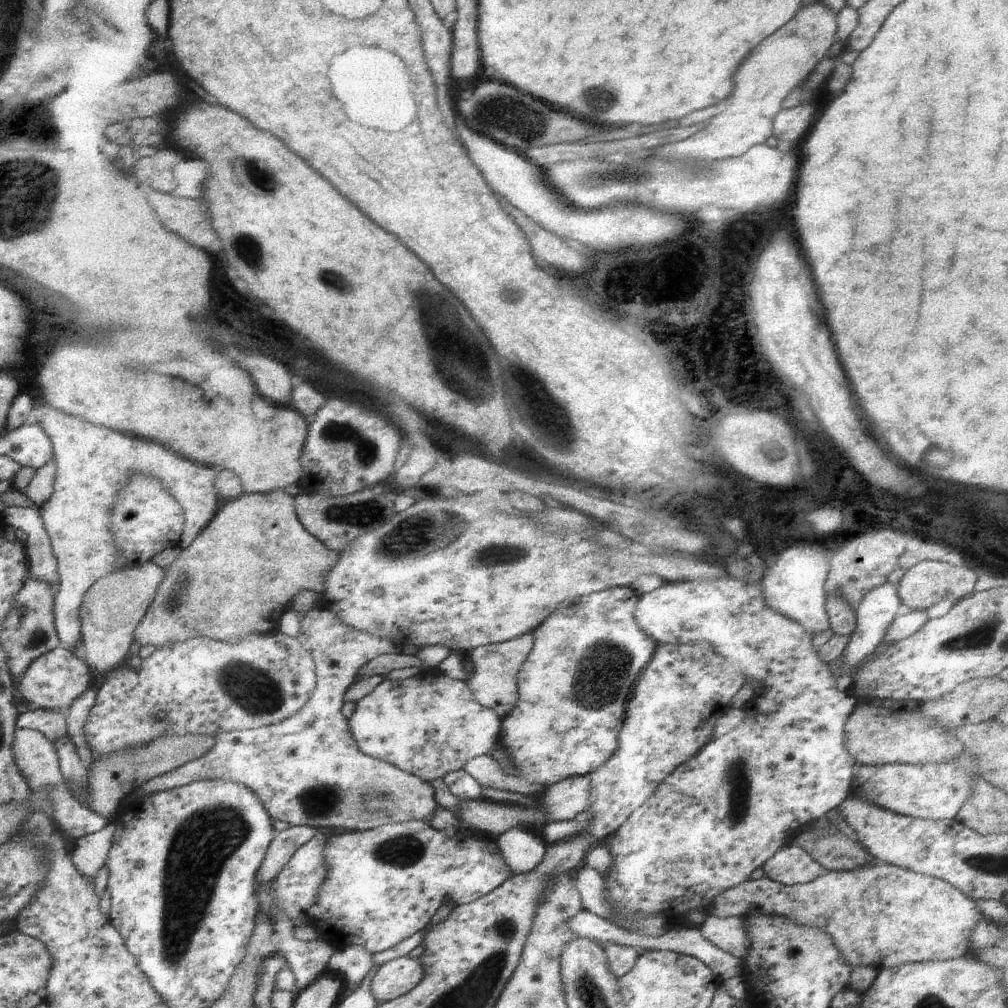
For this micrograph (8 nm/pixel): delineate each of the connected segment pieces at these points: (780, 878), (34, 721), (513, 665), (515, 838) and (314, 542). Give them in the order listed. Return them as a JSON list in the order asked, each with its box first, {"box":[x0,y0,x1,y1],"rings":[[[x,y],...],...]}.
[{"box":[762,841,826,885],"rings":[[[791,841],[777,850],[762,866],[764,876],[785,885],[803,885],[826,874],[803,848]]]},{"box":[18,707,69,744],"rings":[[[29,707],[28,710],[19,714],[18,728],[34,729],[43,734],[52,744],[69,736],[67,722],[62,710]]]},{"box":[468,636,533,718],"rings":[[[519,636],[516,640],[496,643],[475,648],[468,658],[474,664],[474,671],[468,674],[468,686],[476,702],[491,708],[500,718],[507,717],[517,705],[519,694],[517,691],[517,674],[533,649],[532,636]]]},{"box":[496,826,548,873],"rings":[[[516,826],[496,839],[503,861],[512,873],[527,873],[543,862],[548,844],[541,833],[532,828]]]},{"box":[133,490,339,648],"rings":[[[281,490],[264,495],[244,493],[228,501],[200,531],[194,542],[184,549],[178,548],[179,557],[164,568],[165,577],[157,588],[153,608],[142,617],[133,632],[135,642],[141,646],[152,644],[160,648],[202,634],[218,640],[238,640],[250,632],[270,632],[278,628],[280,616],[296,593],[322,593],[326,573],[336,564],[339,553],[324,546],[321,540],[302,526],[293,504],[293,496]]]}]

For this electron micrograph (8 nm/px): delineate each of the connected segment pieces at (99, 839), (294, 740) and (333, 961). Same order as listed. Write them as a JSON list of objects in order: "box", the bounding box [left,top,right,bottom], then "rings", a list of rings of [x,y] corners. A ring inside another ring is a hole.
[{"box":[71,823,115,880],"rings":[[[108,823],[98,832],[77,840],[71,855],[76,870],[94,880],[98,871],[105,865],[114,831],[115,826]]]},{"box":[128,603,440,832],"rings":[[[322,603],[305,614],[295,637],[304,650],[312,655],[317,676],[311,697],[298,712],[267,727],[214,735],[214,746],[204,756],[148,781],[136,789],[128,799],[148,797],[156,792],[170,790],[172,787],[212,779],[213,781],[235,782],[248,787],[265,806],[274,821],[282,820],[291,825],[311,826],[321,832],[365,831],[412,819],[430,822],[440,808],[436,802],[432,785],[415,774],[399,769],[392,763],[360,752],[349,729],[349,720],[342,715],[342,706],[345,703],[344,693],[352,683],[357,681],[358,669],[377,656],[398,653],[402,648],[388,639],[372,636],[346,626]]]},{"box":[326,947,373,1004],"rings":[[[346,947],[346,948],[336,948],[330,957],[330,962],[326,963],[326,967],[332,970],[338,970],[340,974],[346,976],[346,985],[341,992],[338,1004],[340,1000],[345,999],[348,995],[351,995],[361,984],[364,982],[367,974],[373,969],[373,955],[367,950],[360,947]]]}]

